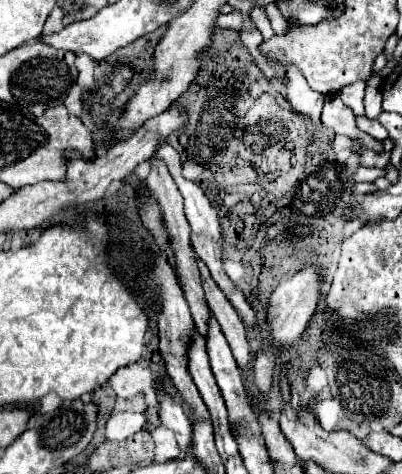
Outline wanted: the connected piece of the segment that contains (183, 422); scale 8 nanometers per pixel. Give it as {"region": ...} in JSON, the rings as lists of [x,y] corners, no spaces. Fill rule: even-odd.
{"region":[[[158,382],[157,386],[159,401],[161,401],[159,415],[161,415],[163,425],[175,433],[181,451],[191,453],[191,445],[193,445],[193,423],[189,421],[185,409],[179,407],[179,405],[175,405],[171,401],[171,397],[163,389],[163,382]]]}

